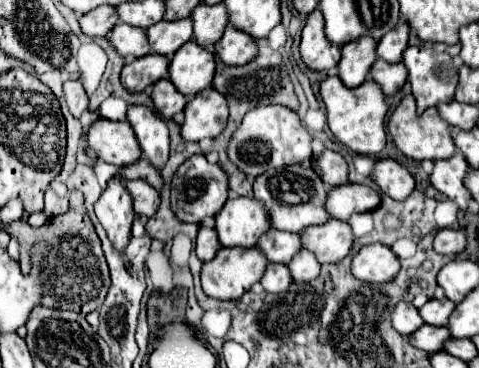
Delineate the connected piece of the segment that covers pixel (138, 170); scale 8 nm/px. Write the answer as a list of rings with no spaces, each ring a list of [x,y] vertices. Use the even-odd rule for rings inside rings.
[[[143,157],[137,161],[137,163],[131,163],[131,165],[125,165],[117,171],[117,177],[121,179],[143,179],[143,181],[149,181],[149,185],[153,187],[161,187],[161,175],[155,167],[149,165],[149,161],[145,161]]]

